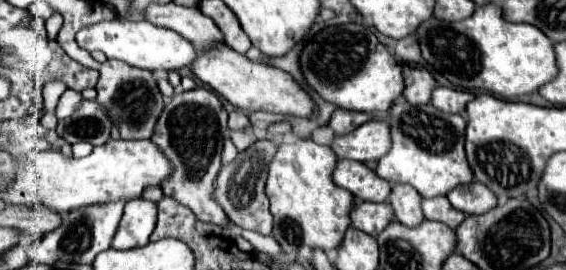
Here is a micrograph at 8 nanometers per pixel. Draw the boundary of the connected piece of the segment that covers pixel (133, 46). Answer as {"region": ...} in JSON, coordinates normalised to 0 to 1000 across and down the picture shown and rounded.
{"region":[[[203,67],[203,74],[193,74],[193,81],[171,81],[171,89],[143,104],[136,119],[133,148],[147,185],[157,185],[157,193],[178,185],[189,215],[203,215],[203,222],[224,230],[228,244],[267,259],[267,267],[274,267],[274,259],[313,259],[313,252],[334,244],[345,222],[345,178],[330,141],[316,133],[306,111],[263,89],[256,74],[235,81],[235,74]]]}

